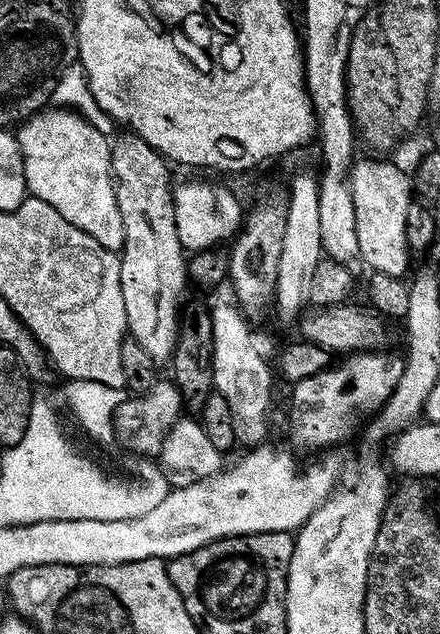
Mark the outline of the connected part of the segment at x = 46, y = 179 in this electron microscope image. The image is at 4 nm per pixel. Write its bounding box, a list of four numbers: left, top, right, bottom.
[17,107,124,250]

